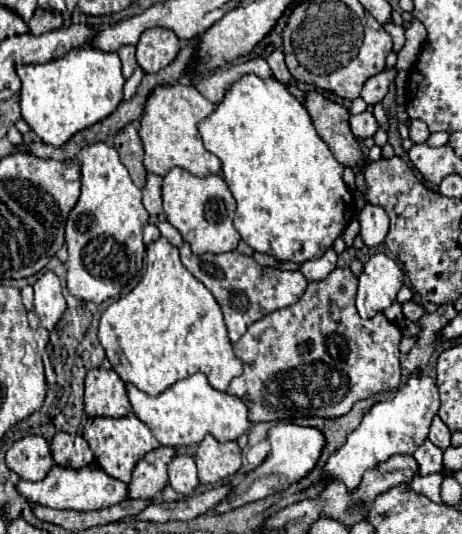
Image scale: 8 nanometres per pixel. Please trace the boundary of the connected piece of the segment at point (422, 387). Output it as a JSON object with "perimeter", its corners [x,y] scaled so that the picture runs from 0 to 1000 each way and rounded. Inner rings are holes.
{"perimeter":[[[892,699],[879,721],[861,728],[848,751],[814,755],[801,766],[801,773],[788,777],[779,800],[753,815],[753,826],[745,830],[745,837],[736,837],[710,860],[701,875],[706,882],[701,893],[732,897],[753,912],[753,919],[766,919],[779,908],[792,878],[818,875],[818,867],[835,863],[857,848],[892,852],[926,818],[926,800],[935,781],[948,773],[948,762],[952,762],[952,747],[948,747],[948,728],[939,710],[922,706],[918,699],[909,706]]]}

